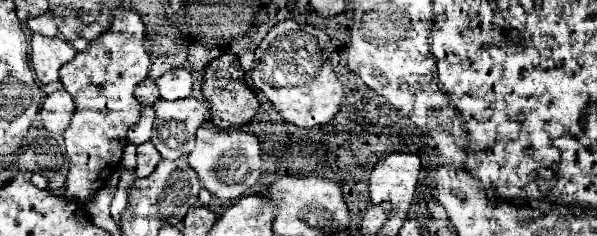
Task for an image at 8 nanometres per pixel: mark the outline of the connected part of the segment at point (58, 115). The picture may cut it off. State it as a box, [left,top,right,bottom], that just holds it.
[41,90,75,134]

